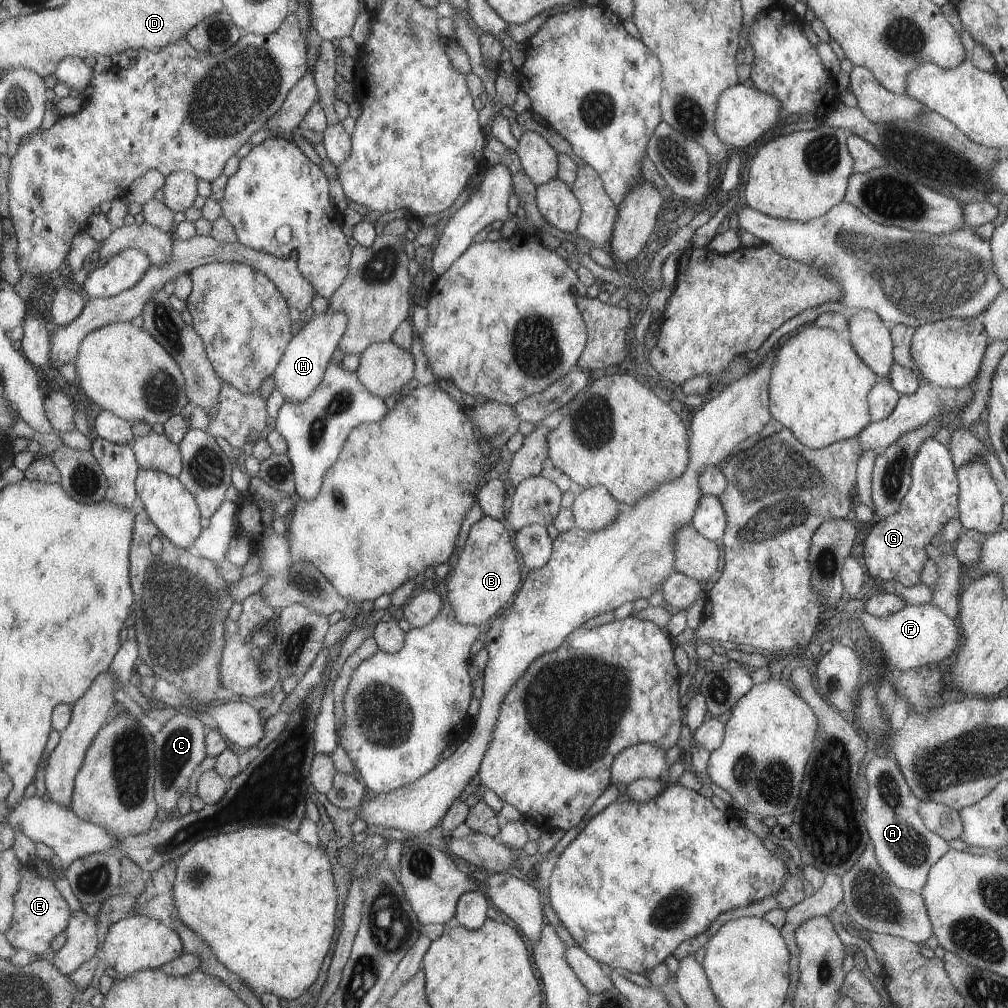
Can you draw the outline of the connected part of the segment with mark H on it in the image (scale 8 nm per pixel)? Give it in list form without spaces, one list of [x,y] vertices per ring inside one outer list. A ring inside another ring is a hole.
[[[328,308],[324,314],[313,314],[309,321],[303,322],[302,328],[293,336],[283,358],[270,376],[274,390],[281,393],[284,402],[301,403],[316,391],[331,361],[331,354],[339,346],[347,323],[347,317],[342,313],[331,313]]]

